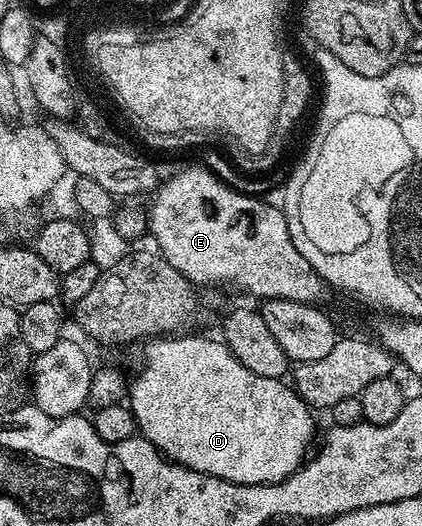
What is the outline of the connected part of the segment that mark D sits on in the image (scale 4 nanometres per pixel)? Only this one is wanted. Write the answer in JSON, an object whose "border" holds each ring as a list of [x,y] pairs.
{"border":[[[160,336],[149,341],[144,350],[144,367],[136,379],[131,379],[126,390],[126,402],[130,407],[132,416],[136,421],[137,431],[150,444],[164,455],[170,462],[177,462],[179,466],[198,472],[209,474],[215,478],[221,478],[234,484],[250,484],[251,486],[267,486],[273,482],[286,480],[300,466],[304,465],[309,457],[308,445],[312,442],[312,433],[316,430],[316,422],[312,419],[313,411],[308,404],[303,402],[300,395],[296,393],[291,385],[283,386],[285,383],[279,378],[267,378],[250,372],[228,351],[223,341],[212,338],[184,338],[188,336]]]}

